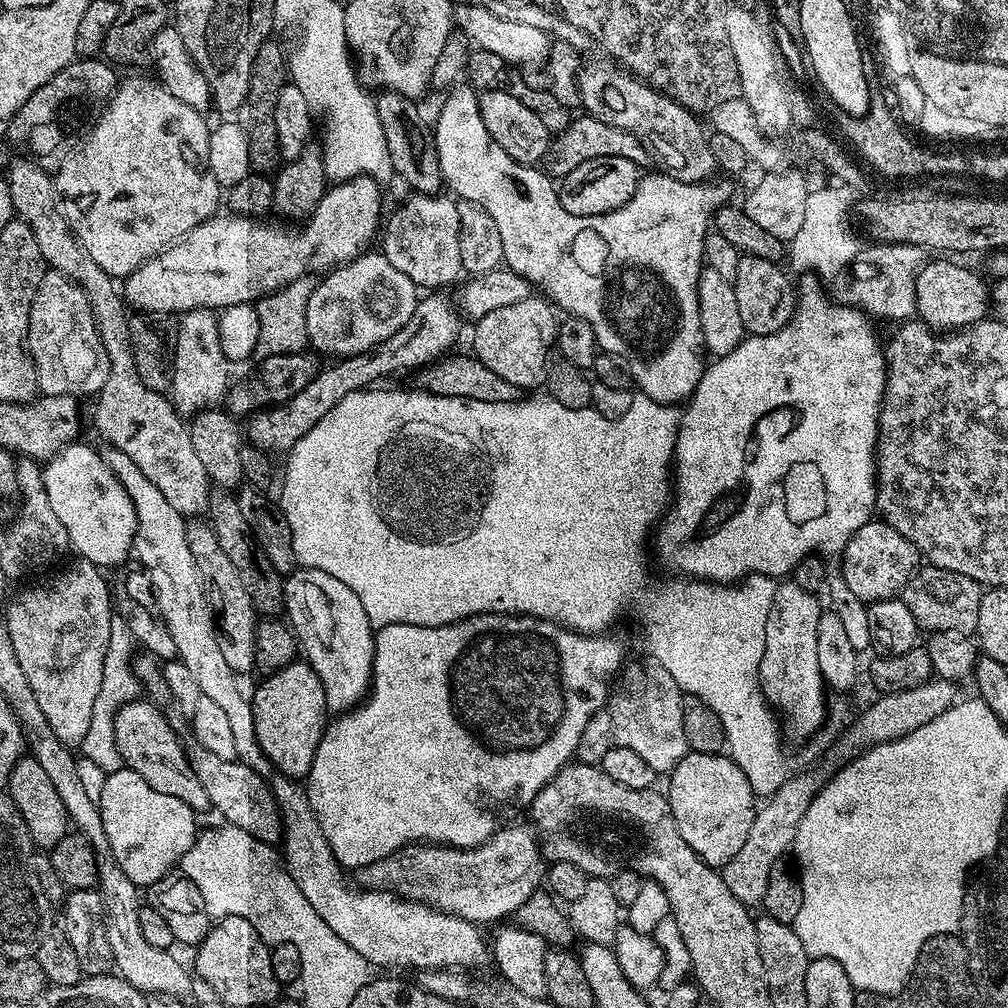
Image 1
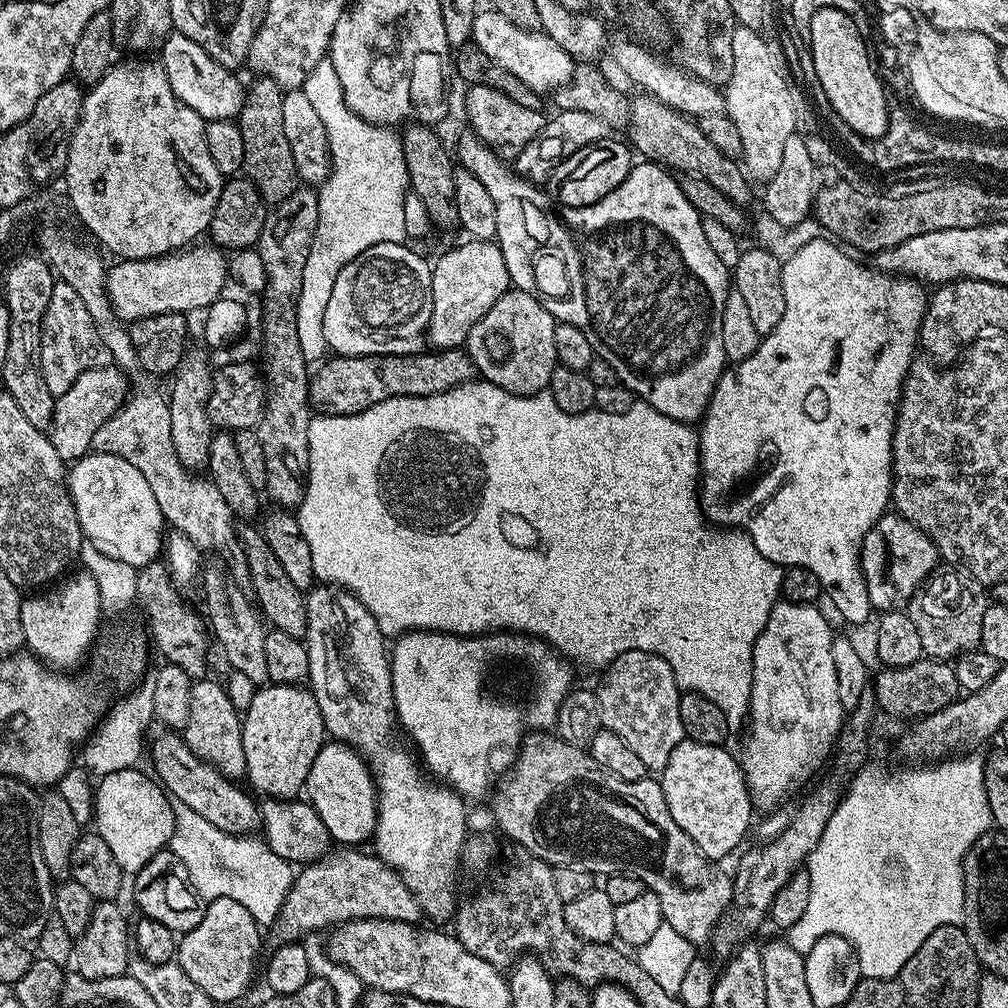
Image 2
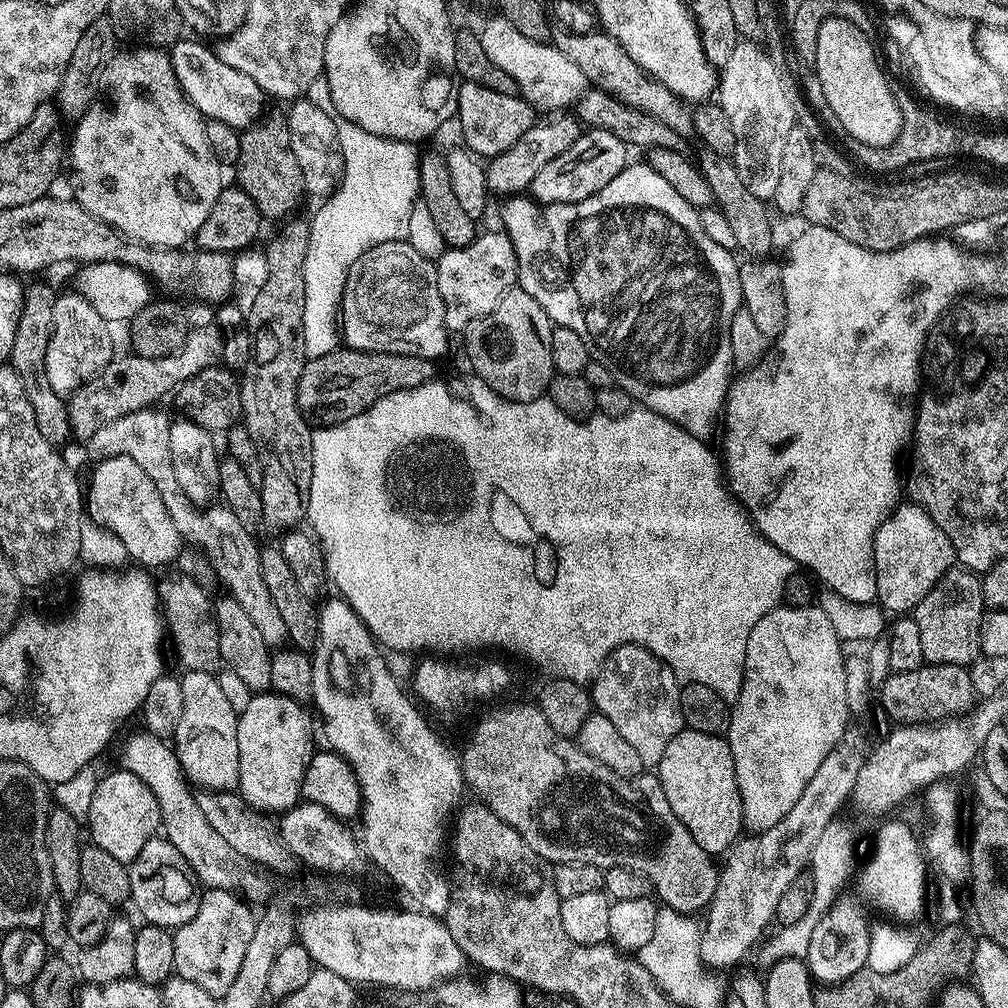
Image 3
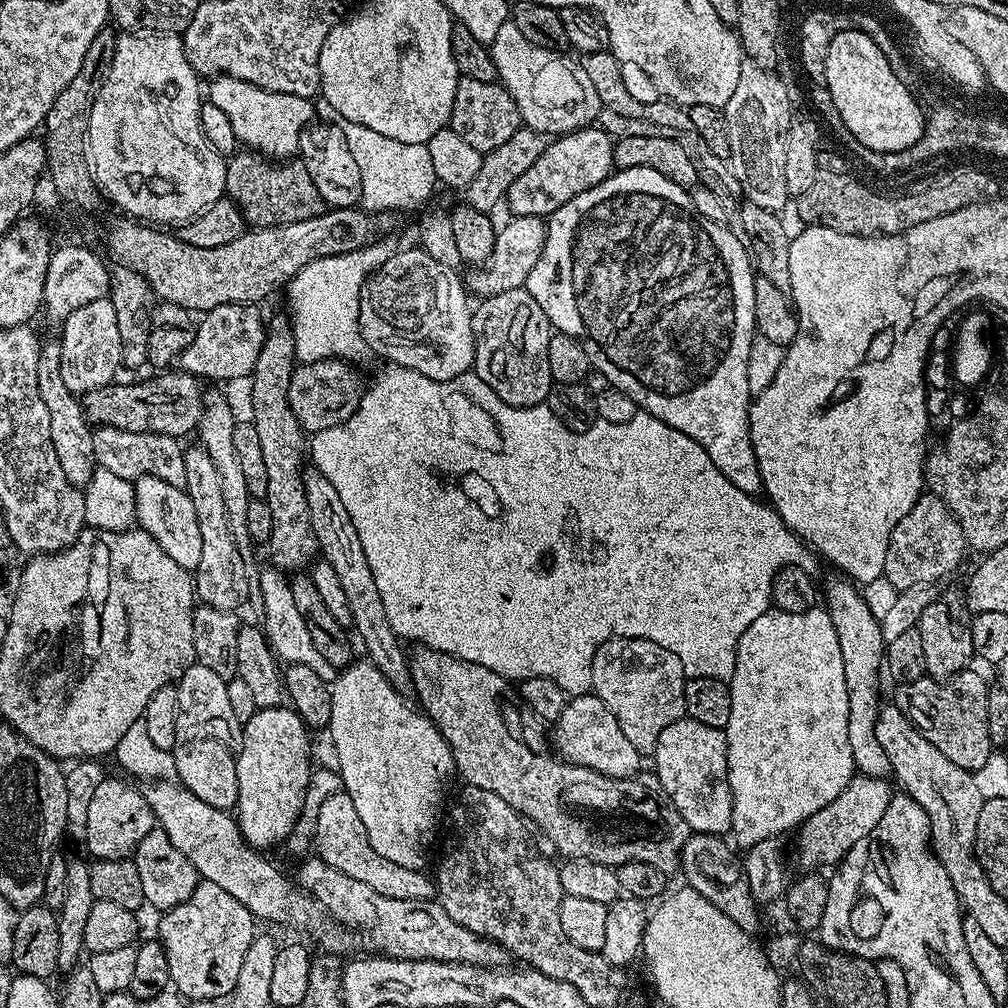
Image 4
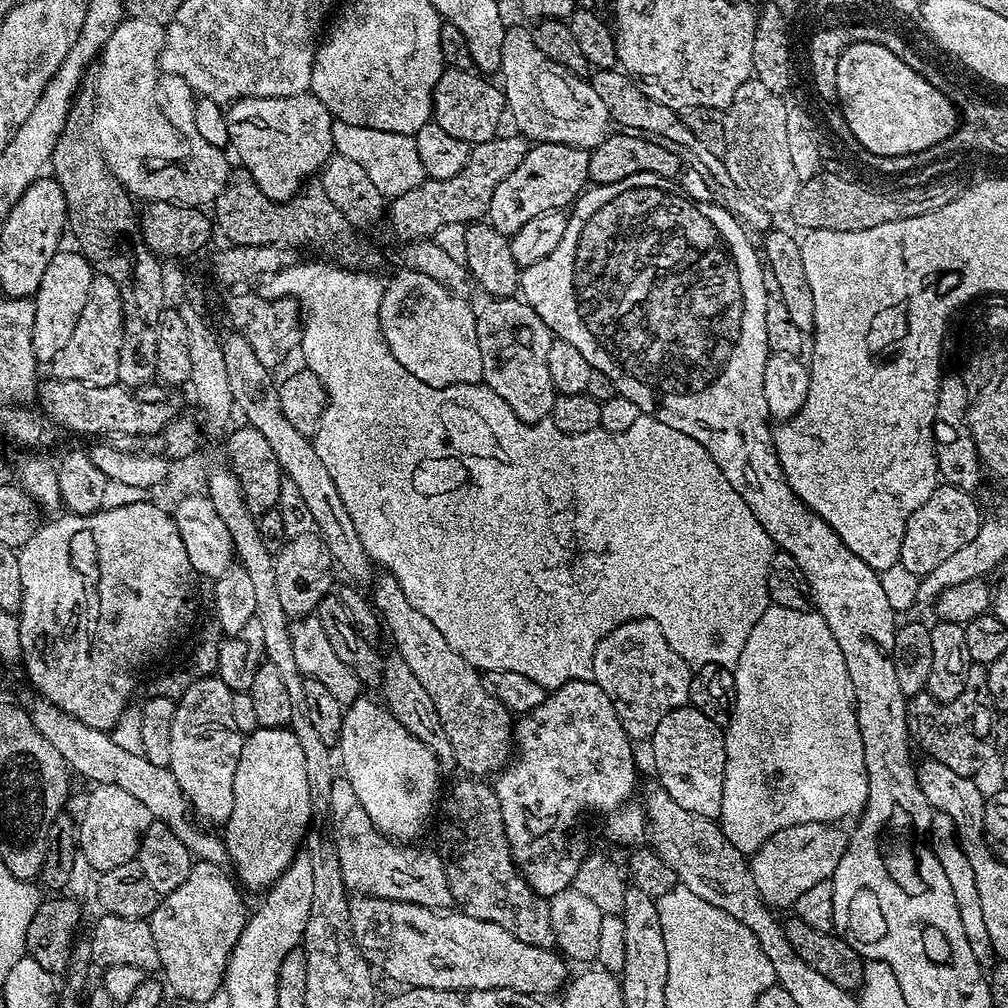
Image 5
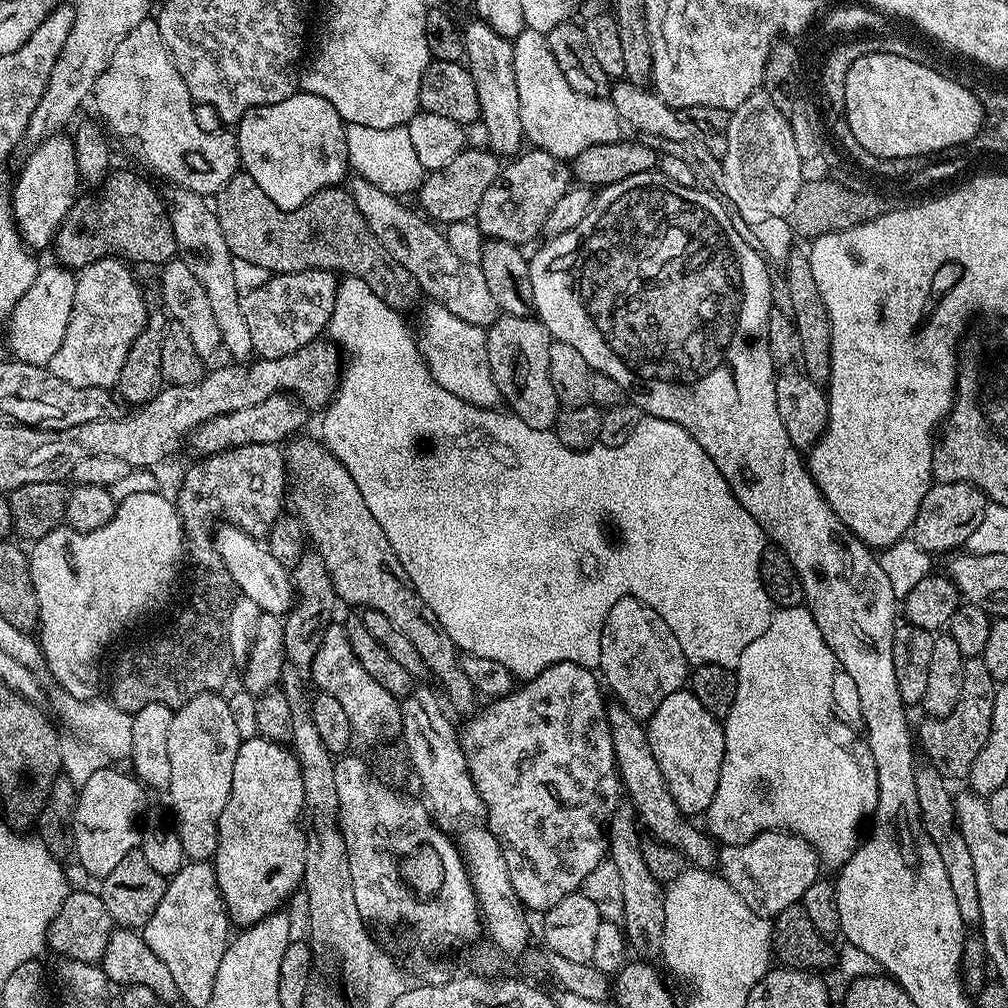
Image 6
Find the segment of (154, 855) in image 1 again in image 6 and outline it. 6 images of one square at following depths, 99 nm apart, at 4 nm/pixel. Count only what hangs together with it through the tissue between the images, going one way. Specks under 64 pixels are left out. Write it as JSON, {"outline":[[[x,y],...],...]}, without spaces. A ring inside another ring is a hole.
{"outline":[[[96,766],[89,771],[92,773],[84,786],[79,787],[74,822],[70,825],[75,859],[80,859],[81,866],[96,878],[110,874],[110,870],[114,870],[114,866],[118,866],[118,862],[122,862],[122,858],[126,858],[126,854],[130,854],[140,843],[138,821],[145,811],[146,788],[133,775],[127,771],[119,772],[116,768],[119,767]]]}

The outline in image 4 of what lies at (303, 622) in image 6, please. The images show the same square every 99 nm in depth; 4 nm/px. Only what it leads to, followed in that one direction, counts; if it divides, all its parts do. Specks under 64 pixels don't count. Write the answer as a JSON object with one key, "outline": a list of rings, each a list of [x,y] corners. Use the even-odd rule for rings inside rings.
{"outline":[[[287,315],[268,316],[266,335],[262,342],[262,350],[258,354],[258,362],[254,366],[250,383],[252,383],[252,416],[251,419],[258,430],[258,442],[262,445],[262,462],[266,462],[266,478],[268,479],[268,495],[270,514],[274,514],[274,530],[270,530],[270,538],[266,551],[271,567],[280,569],[285,574],[296,574],[307,569],[317,559],[316,535],[314,526],[310,526],[310,506],[306,506],[306,490],[304,489],[304,469],[306,467],[306,433],[294,418],[294,410],[290,410],[290,378],[292,369],[297,367],[296,343],[292,337],[292,321]]]}

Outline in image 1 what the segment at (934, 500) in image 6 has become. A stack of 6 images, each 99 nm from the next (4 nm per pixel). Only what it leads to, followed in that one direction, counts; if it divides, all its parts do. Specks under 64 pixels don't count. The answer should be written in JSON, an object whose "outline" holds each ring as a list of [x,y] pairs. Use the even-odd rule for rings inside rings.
{"outline":[[[873,518],[852,535],[843,550],[842,559],[838,572],[846,586],[850,586],[860,600],[871,602],[899,597],[908,580],[918,571],[922,557],[910,541],[898,534],[898,530],[879,518]]]}

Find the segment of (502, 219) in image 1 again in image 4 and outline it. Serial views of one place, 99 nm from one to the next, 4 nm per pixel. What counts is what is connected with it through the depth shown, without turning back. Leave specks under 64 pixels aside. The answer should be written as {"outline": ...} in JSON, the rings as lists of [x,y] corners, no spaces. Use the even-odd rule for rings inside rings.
{"outline":[[[622,168],[613,171],[612,175],[607,176],[598,186],[594,186],[590,190],[578,194],[575,200],[566,202],[566,206],[554,210],[551,216],[547,217],[546,223],[545,246],[541,257],[538,258],[538,262],[535,263],[534,268],[530,272],[526,287],[529,294],[534,298],[534,302],[538,302],[538,306],[542,306],[542,310],[552,324],[553,329],[558,332],[564,332],[570,338],[574,338],[582,346],[582,350],[586,350],[589,365],[595,371],[600,372],[608,380],[611,387],[616,388],[622,394],[626,394],[632,399],[639,411],[648,412],[654,418],[666,422],[666,426],[674,426],[674,430],[682,430],[682,434],[686,434],[686,438],[694,438],[694,442],[698,442],[698,446],[702,446],[702,450],[706,450],[706,454],[710,454],[710,462],[714,462],[714,466],[718,466],[718,470],[722,470],[722,474],[726,474],[726,478],[730,478],[730,482],[734,482],[734,486],[738,486],[738,490],[749,494],[759,493],[762,488],[760,471],[758,470],[756,455],[752,449],[752,439],[748,433],[748,406],[751,404],[754,394],[750,390],[750,382],[746,380],[746,366],[750,362],[750,346],[752,345],[752,339],[758,335],[756,331],[756,319],[754,318],[754,282],[756,281],[757,273],[754,271],[754,264],[750,259],[750,252],[746,247],[745,241],[735,231],[732,233],[728,229],[728,226],[715,224],[706,218],[702,218],[698,214],[698,210],[694,210],[694,202],[692,201],[689,189],[670,182],[670,178],[662,178],[662,174],[658,174],[658,170],[650,170],[649,168]]]}

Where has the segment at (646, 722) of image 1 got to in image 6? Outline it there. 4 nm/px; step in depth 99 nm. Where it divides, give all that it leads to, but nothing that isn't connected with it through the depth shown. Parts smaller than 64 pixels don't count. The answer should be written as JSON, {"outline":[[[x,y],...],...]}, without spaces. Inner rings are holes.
{"outline":[[[623,596],[606,614],[598,672],[607,691],[616,695],[615,703],[641,722],[647,722],[654,710],[662,706],[662,698],[681,691],[690,680],[690,665],[682,654],[682,646],[678,646],[678,638],[674,638],[670,626],[655,610],[635,596]]]}

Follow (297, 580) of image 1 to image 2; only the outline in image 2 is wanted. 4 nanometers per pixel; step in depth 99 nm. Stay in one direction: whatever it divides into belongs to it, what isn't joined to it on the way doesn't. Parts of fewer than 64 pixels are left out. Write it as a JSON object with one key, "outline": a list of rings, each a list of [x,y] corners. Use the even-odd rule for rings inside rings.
{"outline":[[[339,586],[313,587],[304,596],[304,614],[306,618],[306,630],[302,639],[308,648],[308,657],[310,658],[310,670],[308,671],[307,683],[310,685],[310,691],[314,694],[314,698],[318,702],[318,710],[322,710],[324,731],[333,741],[347,744],[349,748],[355,748],[364,757],[368,765],[368,771],[372,774],[372,783],[376,786],[375,855],[379,856],[382,862],[390,865],[404,879],[406,886],[414,894],[417,902],[419,902],[420,911],[425,917],[429,916],[432,920],[451,921],[456,908],[456,901],[454,902],[454,876],[456,874],[456,867],[461,867],[462,853],[466,847],[466,841],[470,836],[470,833],[468,833],[468,812],[464,809],[466,807],[466,801],[460,793],[452,791],[451,788],[445,786],[443,783],[433,782],[431,779],[428,779],[429,781],[423,780],[420,777],[420,772],[422,773],[421,765],[414,759],[413,753],[411,751],[408,753],[406,749],[400,748],[399,742],[396,741],[395,732],[398,732],[398,721],[396,718],[396,710],[392,706],[392,665],[390,663],[390,652],[386,644],[384,648],[386,637],[382,630],[378,630],[378,622],[374,622],[374,614],[370,614],[370,610],[366,610],[366,606],[362,606],[362,602],[357,596],[353,596],[348,589]]]}

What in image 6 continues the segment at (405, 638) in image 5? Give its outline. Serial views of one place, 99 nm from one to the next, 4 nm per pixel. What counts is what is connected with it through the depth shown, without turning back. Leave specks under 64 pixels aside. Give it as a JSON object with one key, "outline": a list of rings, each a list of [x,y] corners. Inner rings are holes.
{"outline":[[[293,439],[286,448],[286,476],[290,481],[290,504],[294,507],[295,515],[300,517],[304,523],[304,530],[310,539],[311,547],[326,562],[326,570],[332,579],[332,585],[336,591],[337,597],[348,604],[357,604],[360,610],[373,608],[378,610],[378,614],[386,614],[406,638],[414,645],[414,650],[422,654],[422,662],[426,662],[431,679],[436,679],[444,687],[443,695],[448,695],[447,703],[457,708],[458,711],[468,714],[477,707],[478,693],[476,687],[462,674],[460,665],[461,653],[458,651],[455,642],[446,634],[442,622],[426,606],[426,602],[416,593],[416,587],[412,585],[412,580],[406,574],[402,562],[398,562],[398,554],[394,554],[394,546],[390,546],[390,538],[378,526],[378,518],[370,514],[370,506],[366,506],[366,498],[362,498],[362,490],[350,478],[350,470],[342,466],[342,462],[337,458],[329,448],[324,447],[319,439],[316,440],[298,440]]]}

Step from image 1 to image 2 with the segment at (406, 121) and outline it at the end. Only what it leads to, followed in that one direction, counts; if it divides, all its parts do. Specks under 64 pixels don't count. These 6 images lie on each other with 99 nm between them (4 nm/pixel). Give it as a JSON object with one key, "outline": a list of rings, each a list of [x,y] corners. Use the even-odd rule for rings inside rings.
{"outline":[[[409,123],[399,133],[402,154],[406,158],[408,183],[410,190],[422,200],[426,206],[426,214],[436,228],[456,228],[459,225],[458,206],[454,202],[454,156],[446,145],[440,141],[435,127],[427,124]],[[405,131],[405,132],[404,132]],[[453,164],[453,168],[452,168]]]}

